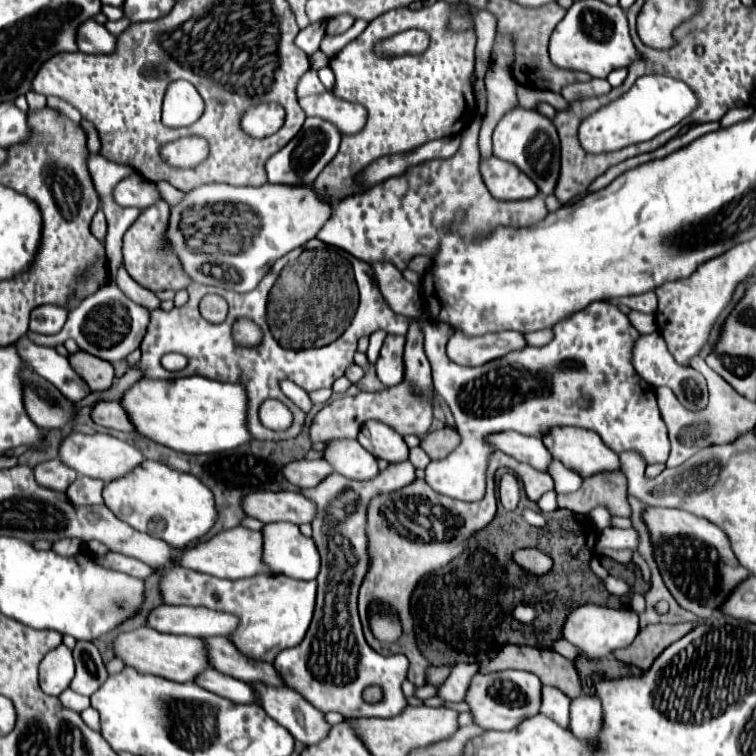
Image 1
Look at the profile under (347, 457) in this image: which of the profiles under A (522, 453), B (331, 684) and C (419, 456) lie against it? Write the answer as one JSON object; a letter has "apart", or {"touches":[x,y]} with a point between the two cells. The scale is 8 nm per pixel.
{"A":"apart","B":{"touches":[357,479]},"C":"apart"}

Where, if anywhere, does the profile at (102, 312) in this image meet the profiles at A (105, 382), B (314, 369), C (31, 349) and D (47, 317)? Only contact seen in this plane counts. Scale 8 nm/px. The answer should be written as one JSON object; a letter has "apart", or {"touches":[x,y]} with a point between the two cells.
{"A":{"touches":[95,355]},"B":{"touches":[145,330]},"C":{"touches":[41,344]},"D":{"touches":[59,331]}}

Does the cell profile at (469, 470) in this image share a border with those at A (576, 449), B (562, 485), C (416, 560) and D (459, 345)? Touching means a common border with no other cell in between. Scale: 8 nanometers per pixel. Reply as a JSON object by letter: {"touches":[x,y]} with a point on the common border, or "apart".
{"A":{"touches":[586,429]},"B":"apart","C":{"touches":[461,499]},"D":{"touches":[479,365]}}

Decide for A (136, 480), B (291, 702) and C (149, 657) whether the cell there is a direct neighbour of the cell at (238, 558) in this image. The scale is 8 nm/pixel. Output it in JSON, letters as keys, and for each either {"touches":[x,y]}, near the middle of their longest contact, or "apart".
{"A":{"touches":[190,546]},"B":"apart","C":"apart"}

